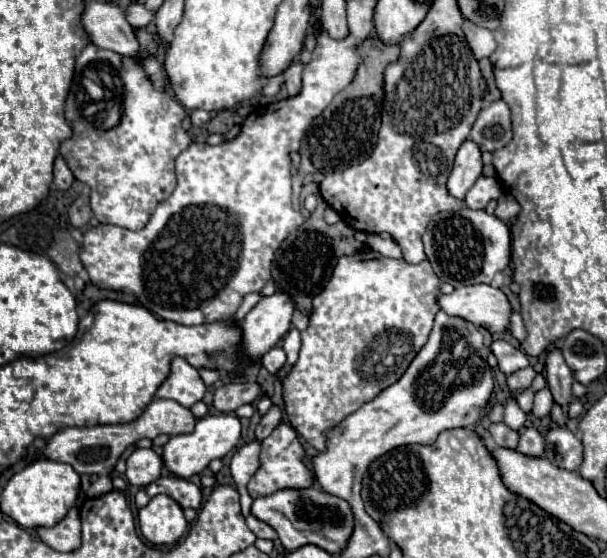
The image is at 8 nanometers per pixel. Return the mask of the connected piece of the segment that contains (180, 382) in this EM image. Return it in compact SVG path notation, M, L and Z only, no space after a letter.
M174 357L170 363L170 375L158 387L158 399L172 399L184 407L192 407L206 393L206 385L198 375L198 369L192 367L182 357Z

